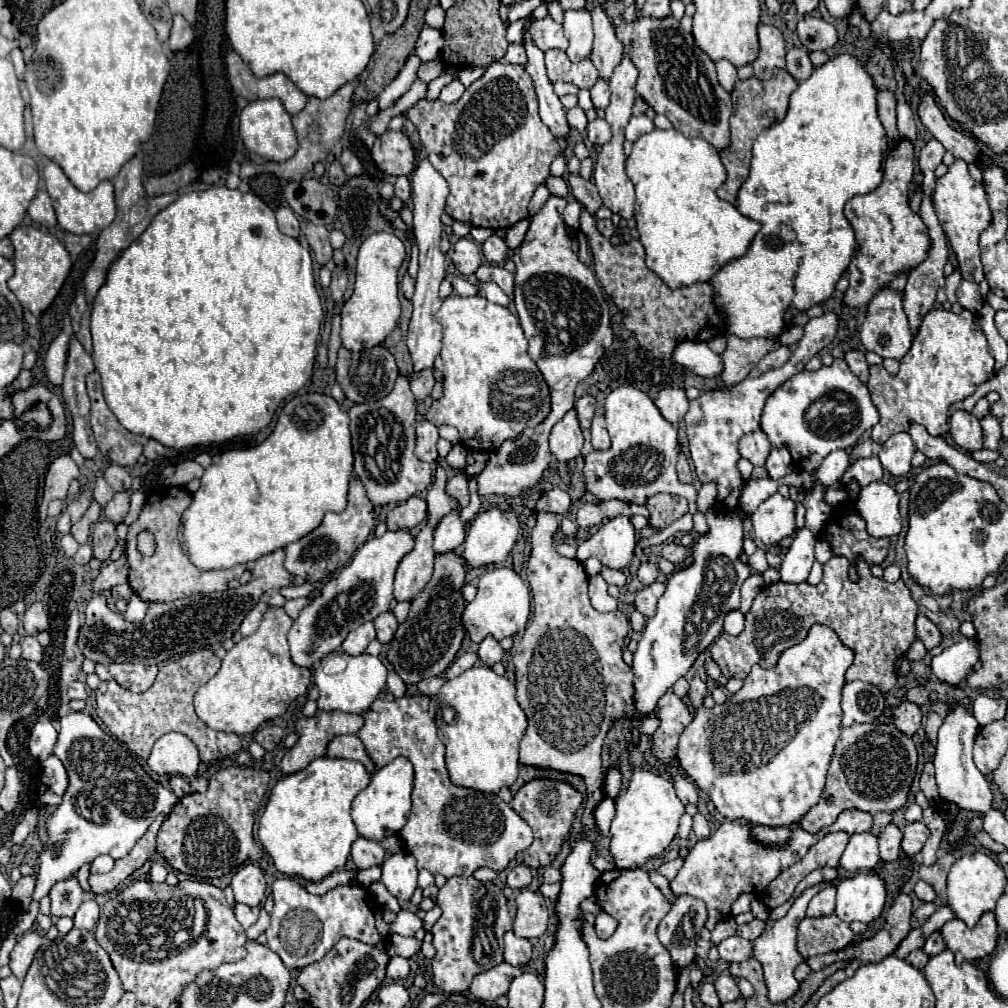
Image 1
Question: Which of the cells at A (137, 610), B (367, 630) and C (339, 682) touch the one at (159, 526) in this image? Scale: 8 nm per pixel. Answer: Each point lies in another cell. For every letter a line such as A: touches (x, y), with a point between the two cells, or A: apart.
A: touches (142, 598)
B: apart
C: apart

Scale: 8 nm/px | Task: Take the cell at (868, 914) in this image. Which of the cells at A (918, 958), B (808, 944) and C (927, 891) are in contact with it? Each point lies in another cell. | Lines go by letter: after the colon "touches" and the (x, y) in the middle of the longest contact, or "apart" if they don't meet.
A: apart
B: touches (841, 918)
C: apart

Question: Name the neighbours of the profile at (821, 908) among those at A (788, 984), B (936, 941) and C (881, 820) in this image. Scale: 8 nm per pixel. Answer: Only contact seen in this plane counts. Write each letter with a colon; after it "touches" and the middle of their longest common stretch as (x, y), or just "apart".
A: touches (812, 897)
B: apart
C: apart

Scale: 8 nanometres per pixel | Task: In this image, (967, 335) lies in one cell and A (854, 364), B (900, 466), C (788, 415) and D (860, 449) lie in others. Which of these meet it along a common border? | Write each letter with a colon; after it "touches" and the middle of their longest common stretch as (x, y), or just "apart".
A: touches (868, 375)
B: touches (893, 434)
C: touches (874, 405)
D: touches (875, 441)

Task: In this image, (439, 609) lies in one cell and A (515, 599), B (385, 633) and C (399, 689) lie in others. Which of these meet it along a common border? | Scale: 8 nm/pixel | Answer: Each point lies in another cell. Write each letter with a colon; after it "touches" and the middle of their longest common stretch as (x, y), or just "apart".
A: touches (462, 619)
B: touches (393, 634)
C: touches (400, 677)

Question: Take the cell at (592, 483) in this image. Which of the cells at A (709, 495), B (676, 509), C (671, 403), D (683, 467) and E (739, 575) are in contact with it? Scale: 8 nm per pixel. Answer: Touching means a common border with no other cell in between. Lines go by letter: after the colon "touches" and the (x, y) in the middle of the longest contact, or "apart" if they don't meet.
A: touches (696, 504)
B: touches (670, 494)
C: touches (662, 415)
D: touches (676, 469)
E: touches (706, 524)

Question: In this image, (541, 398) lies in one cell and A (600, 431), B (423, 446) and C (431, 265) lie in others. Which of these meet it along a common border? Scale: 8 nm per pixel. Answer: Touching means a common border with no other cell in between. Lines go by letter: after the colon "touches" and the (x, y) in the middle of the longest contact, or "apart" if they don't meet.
A: apart
B: touches (431, 422)
C: touches (440, 326)

